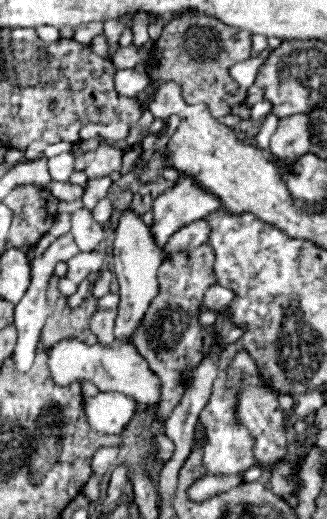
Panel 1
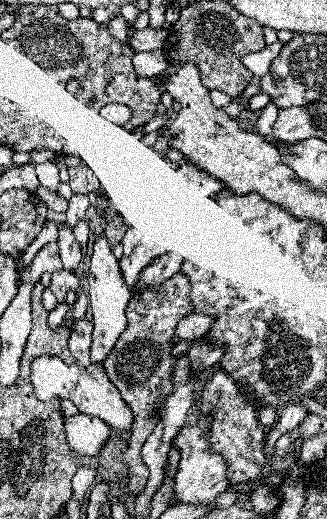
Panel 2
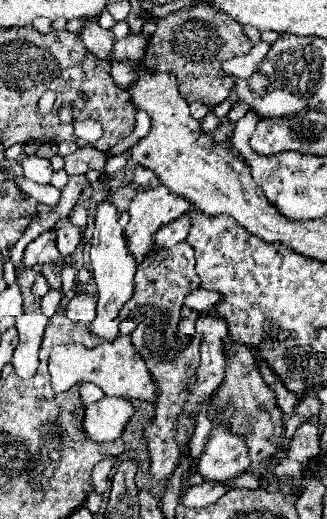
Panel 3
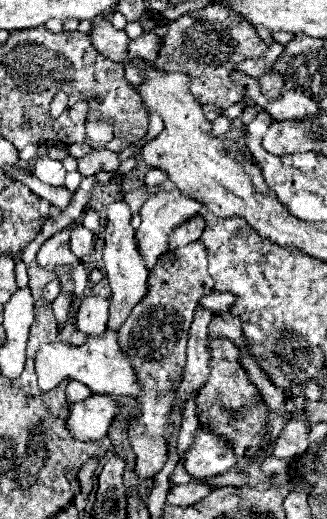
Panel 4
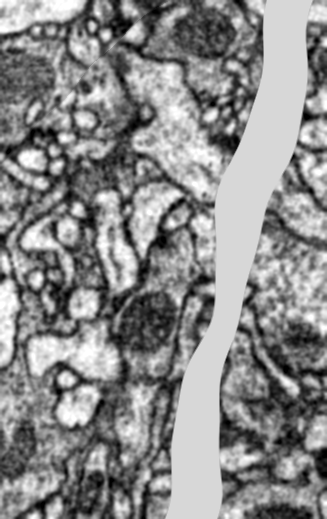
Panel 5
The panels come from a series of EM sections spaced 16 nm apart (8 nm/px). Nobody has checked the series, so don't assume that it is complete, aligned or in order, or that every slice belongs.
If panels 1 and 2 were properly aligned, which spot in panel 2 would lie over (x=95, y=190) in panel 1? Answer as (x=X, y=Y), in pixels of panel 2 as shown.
(x=77, y=207)

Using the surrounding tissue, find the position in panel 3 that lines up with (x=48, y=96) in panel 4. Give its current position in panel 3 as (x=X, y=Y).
(x=35, y=94)

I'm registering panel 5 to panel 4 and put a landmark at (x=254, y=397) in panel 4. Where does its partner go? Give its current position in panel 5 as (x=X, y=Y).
(x=273, y=390)

